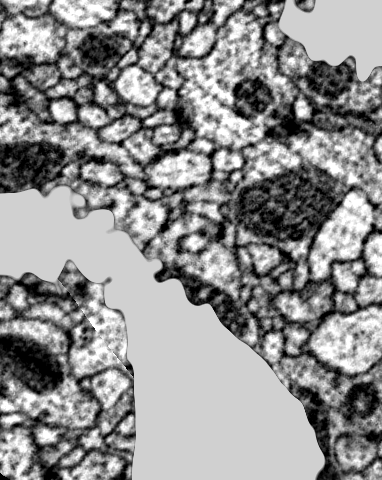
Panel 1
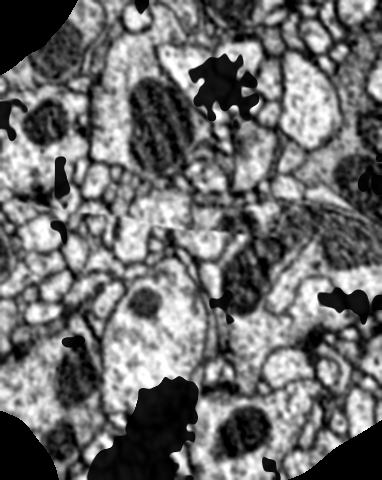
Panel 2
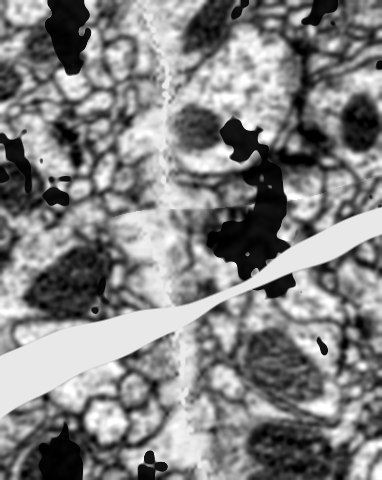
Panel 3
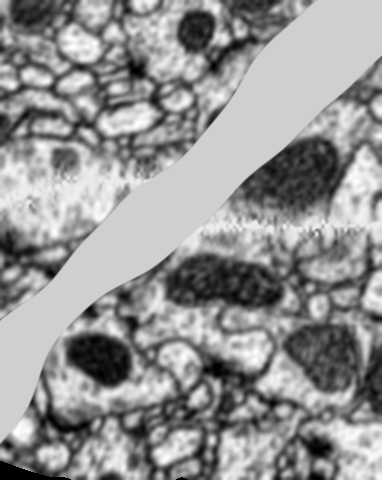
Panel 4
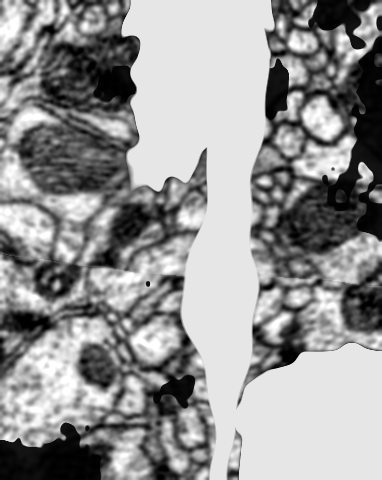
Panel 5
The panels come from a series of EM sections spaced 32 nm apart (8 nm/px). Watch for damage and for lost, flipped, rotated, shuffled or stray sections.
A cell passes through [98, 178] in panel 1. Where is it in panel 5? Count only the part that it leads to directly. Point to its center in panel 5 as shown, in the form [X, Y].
[132, 401]

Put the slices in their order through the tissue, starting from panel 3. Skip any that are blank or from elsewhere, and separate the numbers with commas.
3, 5, 2, 4, 1

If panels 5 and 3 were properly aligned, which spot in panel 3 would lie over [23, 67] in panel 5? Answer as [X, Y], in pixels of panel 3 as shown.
[353, 452]

